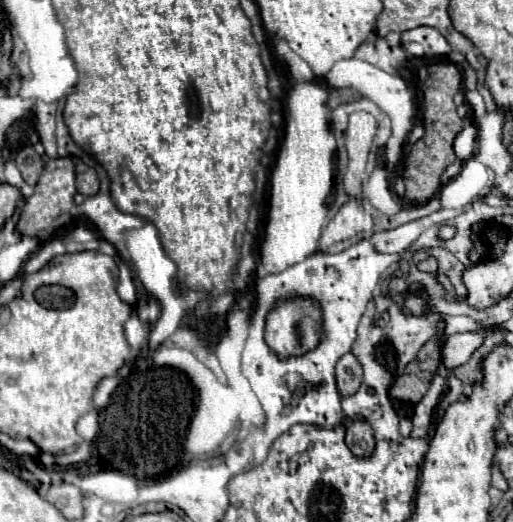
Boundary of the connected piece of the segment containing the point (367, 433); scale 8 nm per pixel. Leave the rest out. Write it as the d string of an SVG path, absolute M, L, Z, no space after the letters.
M357 420L351 422L347 426L347 436L345 442L349 446L349 450L357 456L357 458L369 458L375 450L375 438L373 438L373 430L365 420Z

